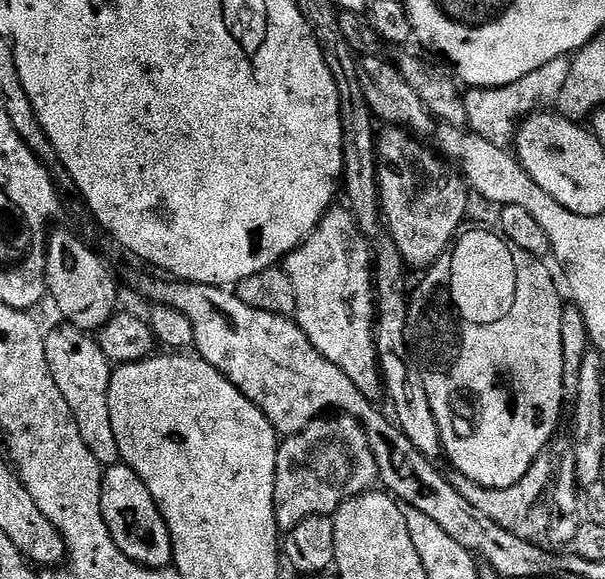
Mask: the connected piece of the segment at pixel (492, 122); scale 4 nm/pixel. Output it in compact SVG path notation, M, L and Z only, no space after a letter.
M560 57L551 59L551 63L543 63L543 67L510 85L498 89L470 88L464 94L468 124L496 145L508 146L522 119L552 106L559 99L559 91L563 91L563 83L567 83L567 71L571 71L571 60Z

